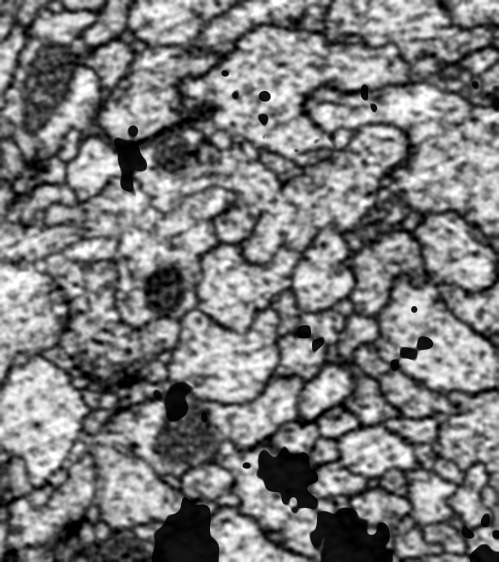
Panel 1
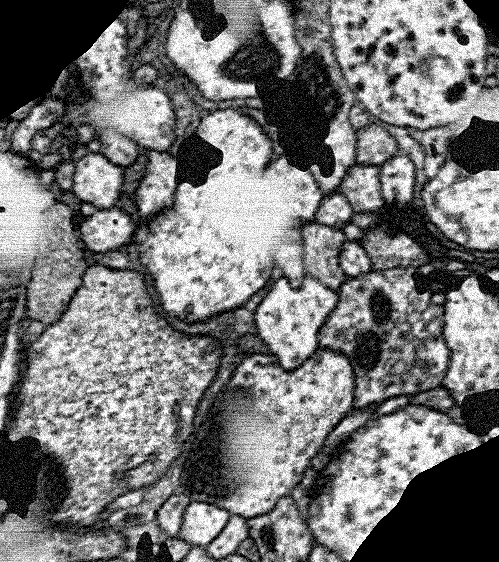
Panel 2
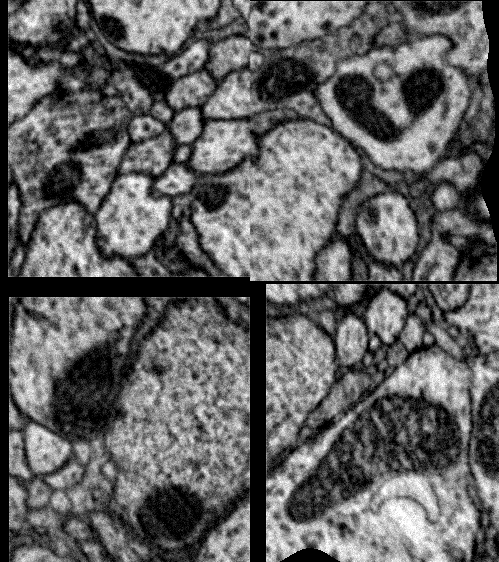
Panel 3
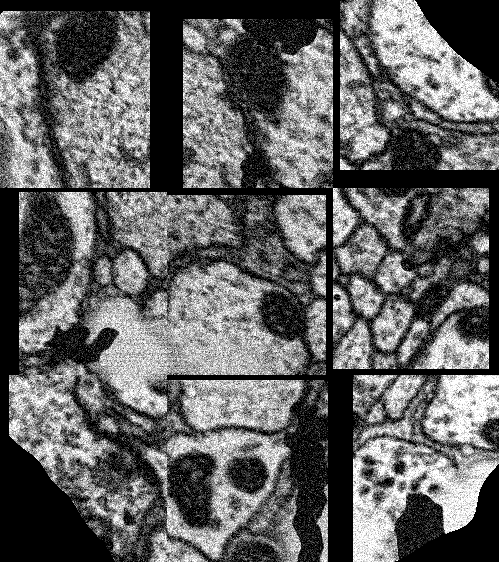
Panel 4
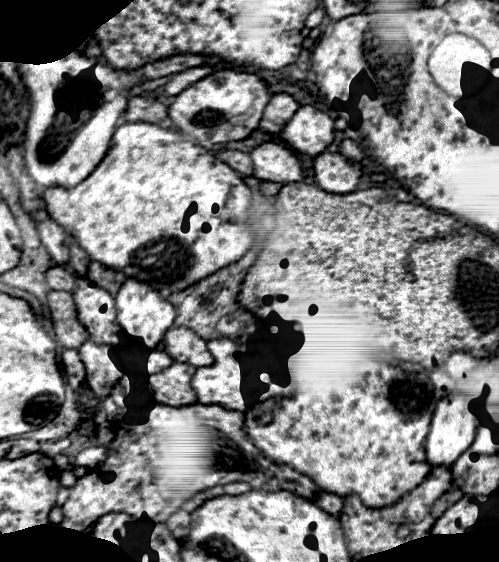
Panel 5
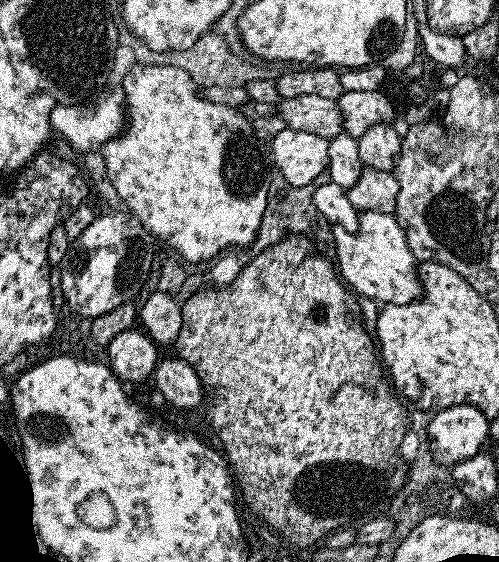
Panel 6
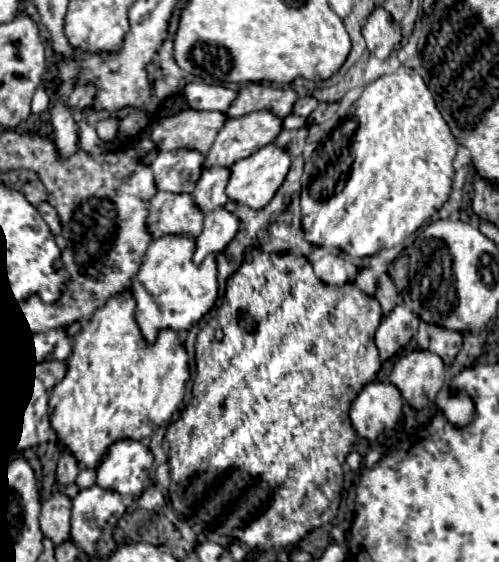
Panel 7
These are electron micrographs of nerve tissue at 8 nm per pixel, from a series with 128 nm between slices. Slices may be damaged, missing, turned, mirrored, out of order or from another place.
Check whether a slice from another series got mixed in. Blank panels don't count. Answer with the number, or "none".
1

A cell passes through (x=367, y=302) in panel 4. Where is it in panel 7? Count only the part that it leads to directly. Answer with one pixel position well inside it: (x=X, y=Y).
(x=210, y=194)

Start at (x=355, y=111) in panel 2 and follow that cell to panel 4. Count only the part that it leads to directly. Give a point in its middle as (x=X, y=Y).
(x=375, y=414)

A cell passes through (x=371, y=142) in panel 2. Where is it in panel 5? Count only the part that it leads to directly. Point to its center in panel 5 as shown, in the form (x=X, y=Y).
(x=71, y=333)

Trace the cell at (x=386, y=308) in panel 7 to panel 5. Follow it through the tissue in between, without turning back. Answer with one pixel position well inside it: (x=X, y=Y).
(x=240, y=161)

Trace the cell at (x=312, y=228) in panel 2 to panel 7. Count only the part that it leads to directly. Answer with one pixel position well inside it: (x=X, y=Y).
(x=171, y=215)

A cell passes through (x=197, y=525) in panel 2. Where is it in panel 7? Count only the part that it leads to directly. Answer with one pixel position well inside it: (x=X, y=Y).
(x=125, y=469)

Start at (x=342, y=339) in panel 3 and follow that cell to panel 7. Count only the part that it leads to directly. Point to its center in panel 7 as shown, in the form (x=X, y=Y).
(x=377, y=407)

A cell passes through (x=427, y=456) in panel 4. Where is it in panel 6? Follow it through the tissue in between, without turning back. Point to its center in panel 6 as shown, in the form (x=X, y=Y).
(x=182, y=0)

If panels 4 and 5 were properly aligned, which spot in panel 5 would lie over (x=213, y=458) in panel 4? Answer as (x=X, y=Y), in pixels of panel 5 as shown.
(x=89, y=130)

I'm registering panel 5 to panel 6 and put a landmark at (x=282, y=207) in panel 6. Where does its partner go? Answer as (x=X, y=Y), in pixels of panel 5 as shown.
(x=200, y=295)

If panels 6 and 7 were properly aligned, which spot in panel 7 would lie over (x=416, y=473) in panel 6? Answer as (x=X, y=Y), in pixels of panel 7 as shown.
(x=156, y=495)

